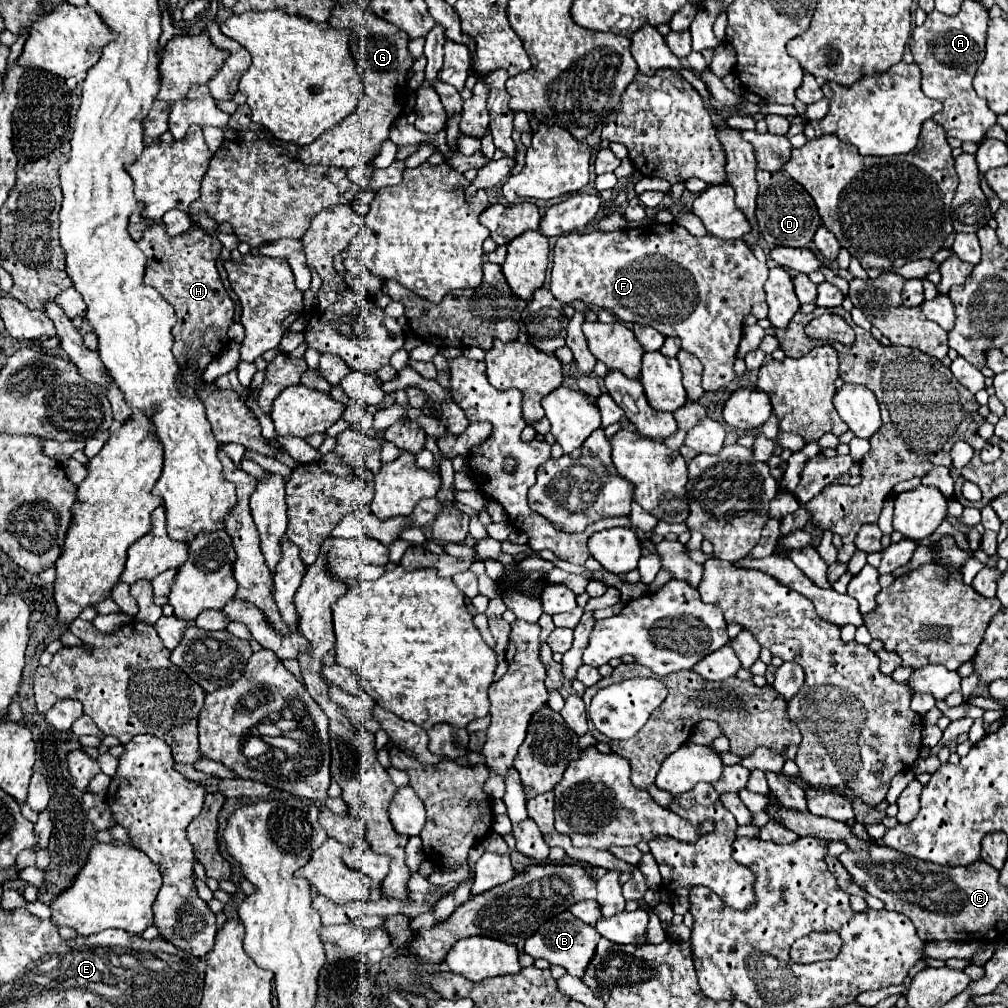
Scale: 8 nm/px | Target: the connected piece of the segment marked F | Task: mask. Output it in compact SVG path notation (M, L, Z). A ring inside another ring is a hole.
M670 222L616 232L570 232L560 236L554 244L550 290L562 304L582 300L588 306L612 312L622 322L638 322L656 328L664 336L678 336L682 348L694 354L704 366L702 388L706 392L716 392L736 378L734 360L742 338L742 318L750 314L752 304L764 302L766 278L768 266L754 258L744 240L722 240L716 236L696 238L680 224Z

